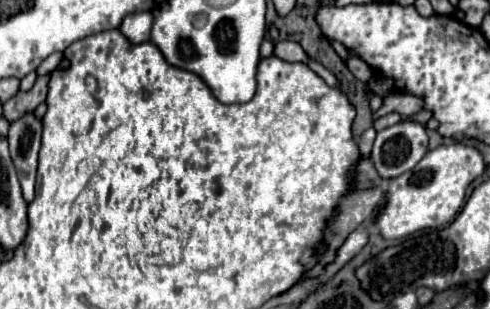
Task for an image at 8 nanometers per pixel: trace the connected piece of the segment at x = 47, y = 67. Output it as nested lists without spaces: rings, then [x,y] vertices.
[[[55,51],[53,55],[49,55],[39,67],[37,67],[37,75],[45,75],[45,73],[51,73],[57,65],[59,65],[59,61],[63,59],[63,53],[59,53],[59,51]]]

